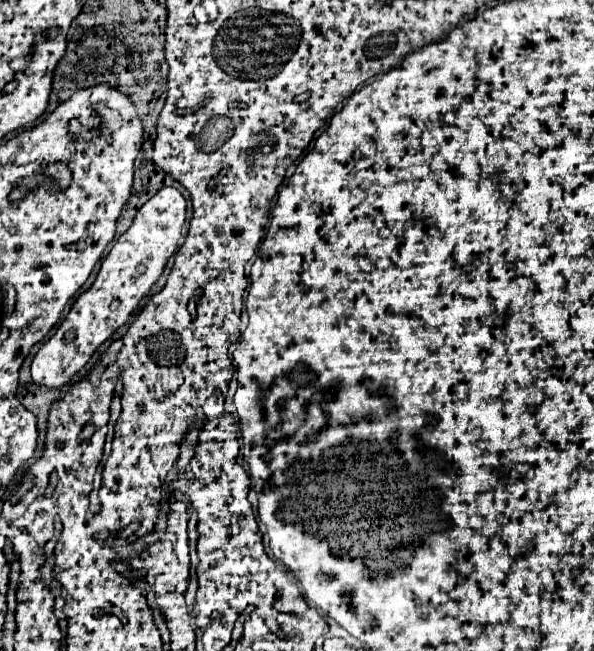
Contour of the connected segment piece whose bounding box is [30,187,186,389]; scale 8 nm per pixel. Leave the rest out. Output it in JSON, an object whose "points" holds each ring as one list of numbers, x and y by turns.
{"points":[[164,187,160,189,150,201,146,201,138,215,134,217,132,225,128,227,128,231,114,243,112,251,106,255,106,259,102,261,100,273,96,277,96,281,92,283,92,287,88,291,84,291,72,305,70,313,66,315,66,319,60,323,60,327,56,329,56,333,44,343,44,347,38,349,34,361,30,367,30,373,33,381,42,387,56,387,62,389,66,385,72,383,72,379,78,375,78,371,88,363,88,359,92,357,92,353,98,349,98,345,102,345,106,339,112,337,112,333,116,333,132,315,132,311,140,305,140,301,148,295,150,287,158,281,168,257,176,251,178,241,182,237,182,227,186,221,186,199,182,197,182,193,174,187]]}

